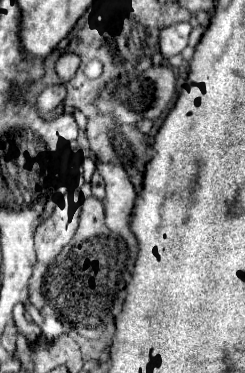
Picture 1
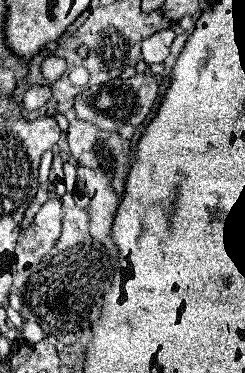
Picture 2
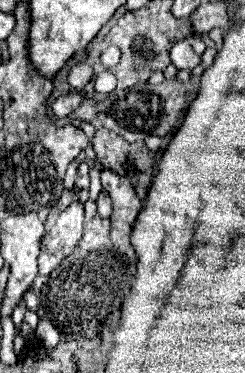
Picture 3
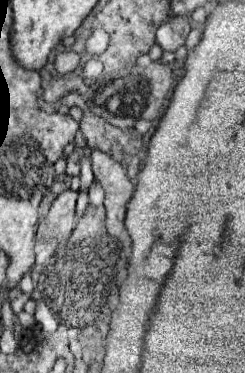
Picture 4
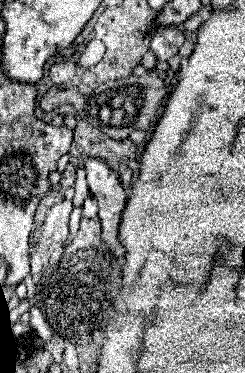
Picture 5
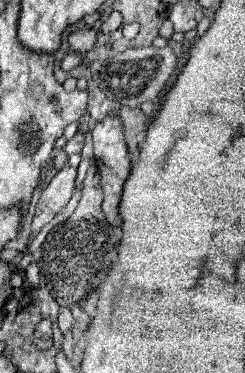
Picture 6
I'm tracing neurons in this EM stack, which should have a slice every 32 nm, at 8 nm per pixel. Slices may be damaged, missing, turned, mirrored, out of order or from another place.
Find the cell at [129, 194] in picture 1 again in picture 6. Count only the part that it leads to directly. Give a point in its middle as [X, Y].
[112, 157]

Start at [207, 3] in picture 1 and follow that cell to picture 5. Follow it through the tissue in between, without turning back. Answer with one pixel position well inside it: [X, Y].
[183, 7]

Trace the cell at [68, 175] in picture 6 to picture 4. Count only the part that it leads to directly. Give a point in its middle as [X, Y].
[59, 226]

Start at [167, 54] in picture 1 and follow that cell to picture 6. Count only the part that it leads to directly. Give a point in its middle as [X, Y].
[186, 15]

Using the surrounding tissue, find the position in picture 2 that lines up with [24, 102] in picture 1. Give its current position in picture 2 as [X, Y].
[8, 102]

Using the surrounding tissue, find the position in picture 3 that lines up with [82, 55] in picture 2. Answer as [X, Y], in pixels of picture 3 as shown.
[108, 61]

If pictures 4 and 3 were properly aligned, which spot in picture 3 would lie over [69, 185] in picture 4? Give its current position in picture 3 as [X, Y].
[76, 197]

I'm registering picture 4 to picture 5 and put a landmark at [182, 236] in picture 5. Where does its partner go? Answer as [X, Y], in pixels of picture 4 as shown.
[186, 226]

